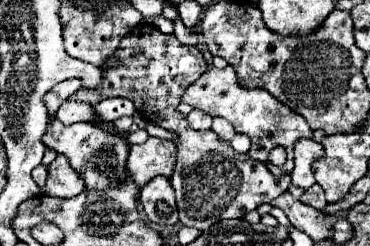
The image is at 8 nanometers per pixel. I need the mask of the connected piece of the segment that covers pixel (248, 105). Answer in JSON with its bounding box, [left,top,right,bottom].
[183,66,313,176]

